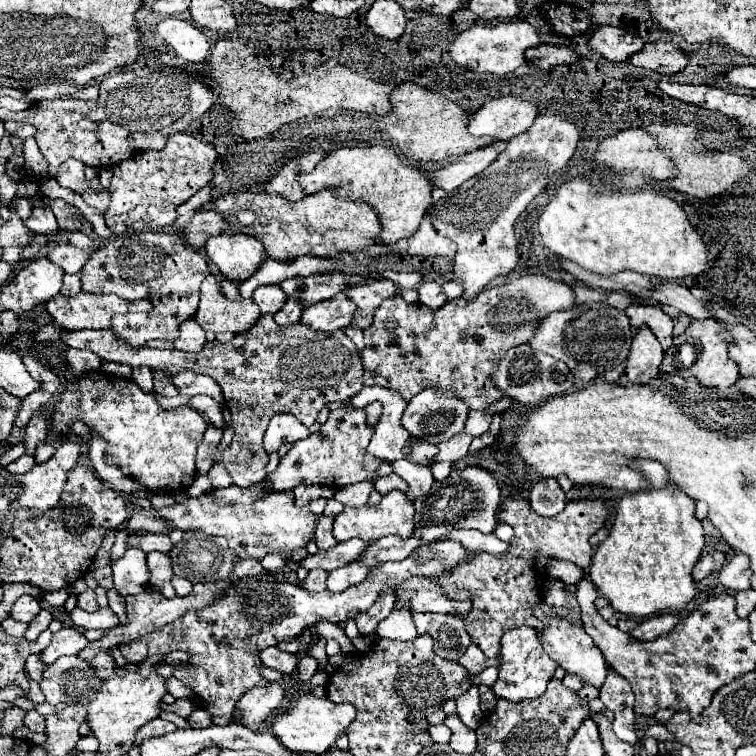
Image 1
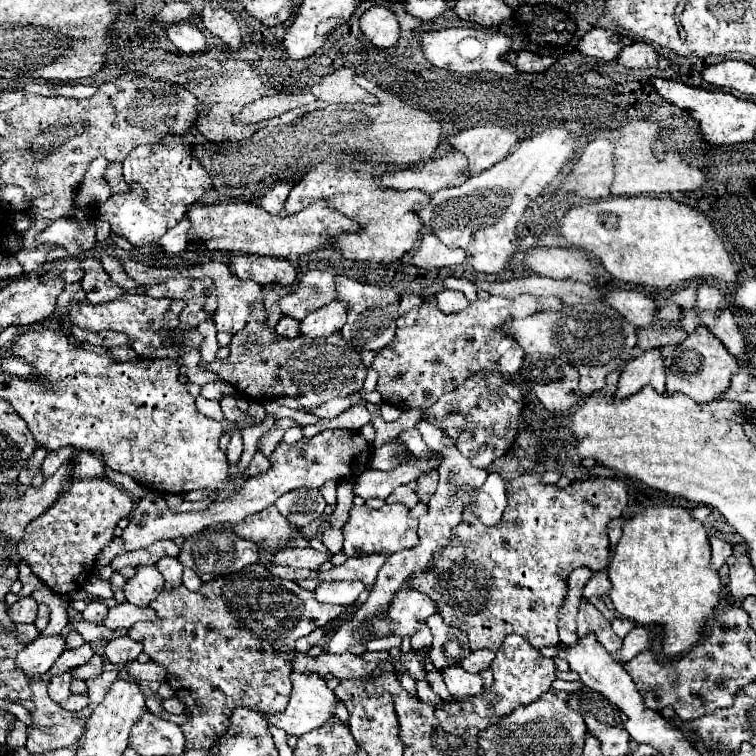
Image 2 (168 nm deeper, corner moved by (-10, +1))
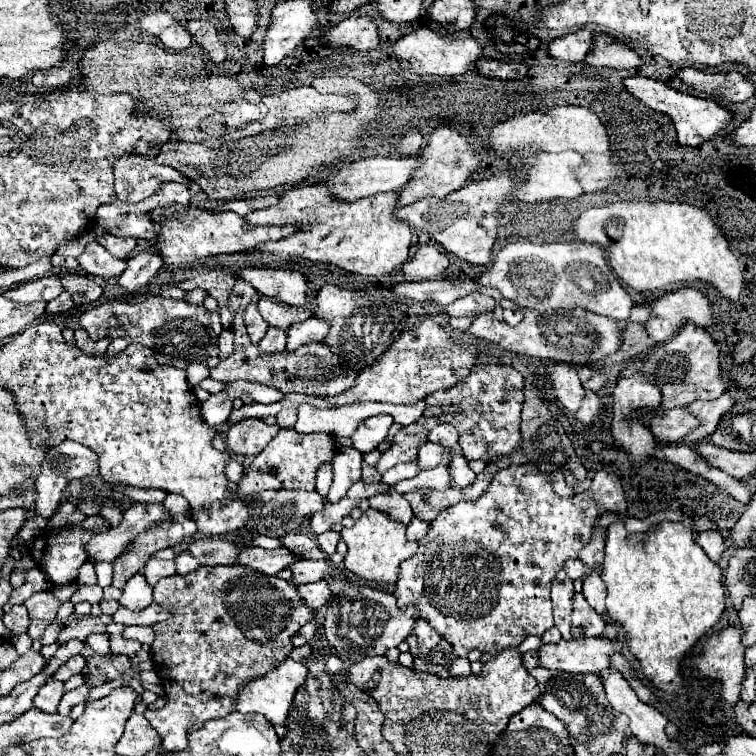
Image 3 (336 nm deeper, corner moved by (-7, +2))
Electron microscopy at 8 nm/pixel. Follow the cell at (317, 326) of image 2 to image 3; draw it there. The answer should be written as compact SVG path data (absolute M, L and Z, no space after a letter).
M307 318L305 322L291 324L287 328L287 352L295 352L303 344L321 342L327 336L327 322L321 318Z

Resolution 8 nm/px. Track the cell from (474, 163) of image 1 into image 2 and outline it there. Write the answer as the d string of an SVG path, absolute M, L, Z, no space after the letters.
M452 151L448 155L424 161L408 169L396 169L382 173L382 187L392 189L422 189L426 193L436 193L446 187L456 187L470 177L466 169L466 157Z

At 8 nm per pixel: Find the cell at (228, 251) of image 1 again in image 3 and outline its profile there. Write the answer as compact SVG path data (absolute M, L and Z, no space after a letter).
M245 268L241 278L249 282L259 294L275 298L287 306L307 304L307 282L303 274L293 270L271 270L271 268Z

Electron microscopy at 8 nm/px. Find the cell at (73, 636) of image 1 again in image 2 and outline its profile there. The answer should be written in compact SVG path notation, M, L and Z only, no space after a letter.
M56 635L56 637L38 637L36 641L26 645L18 653L16 665L28 677L44 675L66 649L68 649L66 637L62 637L62 635Z

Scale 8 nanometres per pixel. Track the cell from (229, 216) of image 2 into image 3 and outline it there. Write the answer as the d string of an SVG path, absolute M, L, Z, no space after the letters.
M171 206L171 208L157 208L149 214L153 222L161 224L161 230L153 242L157 252L161 254L165 264L173 266L189 266L195 260L215 256L215 254L235 254L235 252L247 252L255 248L257 244L263 244L267 240L281 240L289 234L293 234L295 226L265 226L265 228L243 228L243 218L239 218L235 212L207 212L193 206Z

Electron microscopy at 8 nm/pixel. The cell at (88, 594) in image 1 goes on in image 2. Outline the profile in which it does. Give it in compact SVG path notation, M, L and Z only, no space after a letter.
M94 601L94 603L88 603L88 607L84 609L84 619L86 621L92 621L92 623L102 623L102 619L106 617L106 613L108 613L108 607L104 605L104 603L98 603L98 601Z

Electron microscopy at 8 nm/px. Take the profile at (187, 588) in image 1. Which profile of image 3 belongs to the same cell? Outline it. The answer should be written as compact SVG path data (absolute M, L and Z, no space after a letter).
M183 552L175 558L175 564L177 564L177 574L185 576L187 572L193 572L199 566L199 560L195 560L189 552Z

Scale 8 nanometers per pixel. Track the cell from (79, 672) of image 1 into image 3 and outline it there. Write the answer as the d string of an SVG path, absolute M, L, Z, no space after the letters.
M47 680L47 682L39 688L37 696L33 698L33 704L35 704L35 708L39 708L39 710L43 710L43 712L53 714L53 712L57 712L57 706L59 706L63 694L65 694L63 682Z

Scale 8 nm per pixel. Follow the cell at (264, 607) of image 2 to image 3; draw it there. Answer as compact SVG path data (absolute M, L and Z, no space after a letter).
M199 566L187 576L173 574L159 580L153 588L153 598L161 606L167 606L173 618L153 626L155 642L151 644L153 668L165 690L167 704L161 710L147 710L145 718L159 732L163 750L167 752L187 748L189 730L199 728L199 724L211 718L223 718L235 710L237 686L255 680L281 664L293 648L291 636L297 634L299 628L315 614L299 600L297 588L287 580L265 576L245 566Z

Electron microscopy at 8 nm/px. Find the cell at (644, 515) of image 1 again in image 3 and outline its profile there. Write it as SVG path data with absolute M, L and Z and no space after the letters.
M615 522L607 530L607 546L601 578L607 586L607 618L625 628L625 642L631 654L641 664L641 670L651 684L667 694L683 694L681 662L687 652L705 636L721 618L725 610L725 586L721 568L709 560L709 556L695 544L693 530L681 522L659 522L645 532L645 544L631 546L627 542L629 532L621 522Z

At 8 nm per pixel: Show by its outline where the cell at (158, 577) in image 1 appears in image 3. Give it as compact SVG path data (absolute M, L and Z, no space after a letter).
M149 558L149 562L143 568L145 580L155 586L161 578L173 576L175 574L175 562L173 560L159 560L159 558Z

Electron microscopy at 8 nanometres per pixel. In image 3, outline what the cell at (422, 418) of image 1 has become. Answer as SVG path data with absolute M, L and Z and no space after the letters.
M383 414L371 416L371 418L363 420L363 422L357 426L355 434L351 436L353 446L355 446L361 454L375 450L375 448L379 446L379 442L383 442L383 440L387 438L387 432L389 432L391 424L393 424L393 418L391 418L391 416L383 416Z

